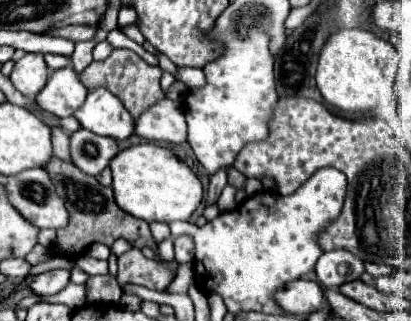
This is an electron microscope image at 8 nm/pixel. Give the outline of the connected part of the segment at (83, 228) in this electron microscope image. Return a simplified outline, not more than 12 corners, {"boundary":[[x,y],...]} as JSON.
{"boundary":[[52,158],[46,170],[70,224],[56,250],[84,254],[126,238],[152,246],[150,226],[116,206],[112,188]]}

